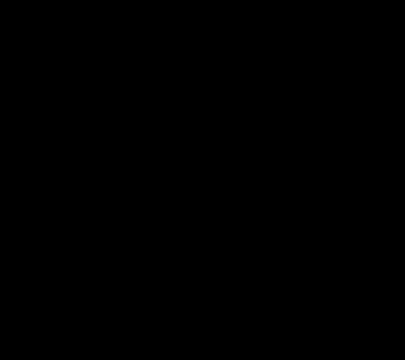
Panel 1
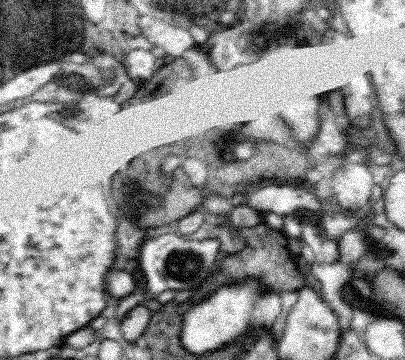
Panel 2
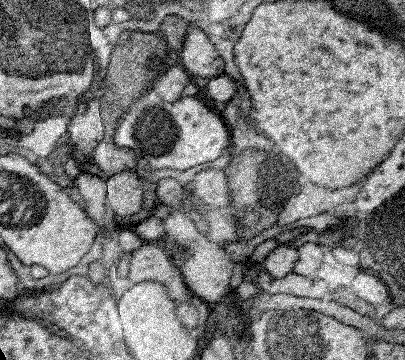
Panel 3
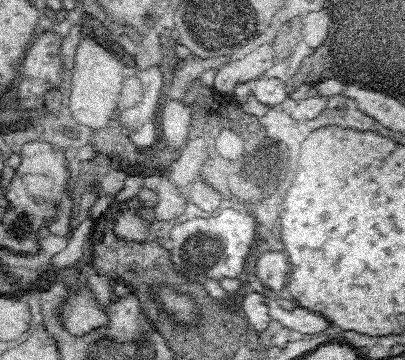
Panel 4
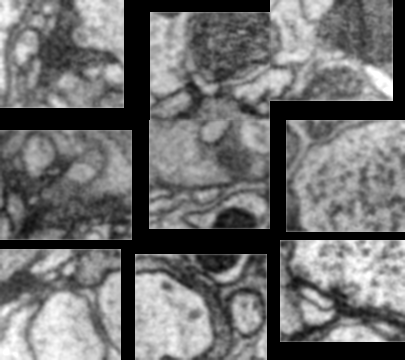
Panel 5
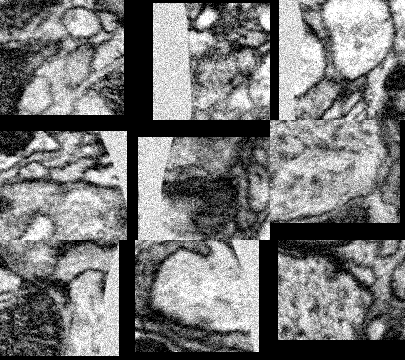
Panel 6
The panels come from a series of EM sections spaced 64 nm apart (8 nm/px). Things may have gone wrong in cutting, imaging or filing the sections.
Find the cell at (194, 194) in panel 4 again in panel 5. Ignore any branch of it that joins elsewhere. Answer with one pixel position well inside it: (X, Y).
(204, 195)

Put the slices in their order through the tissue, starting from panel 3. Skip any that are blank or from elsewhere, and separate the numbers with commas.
3, 4, 2, 6, 5

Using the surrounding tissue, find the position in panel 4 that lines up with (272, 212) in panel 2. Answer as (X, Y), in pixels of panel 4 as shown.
(116, 201)

